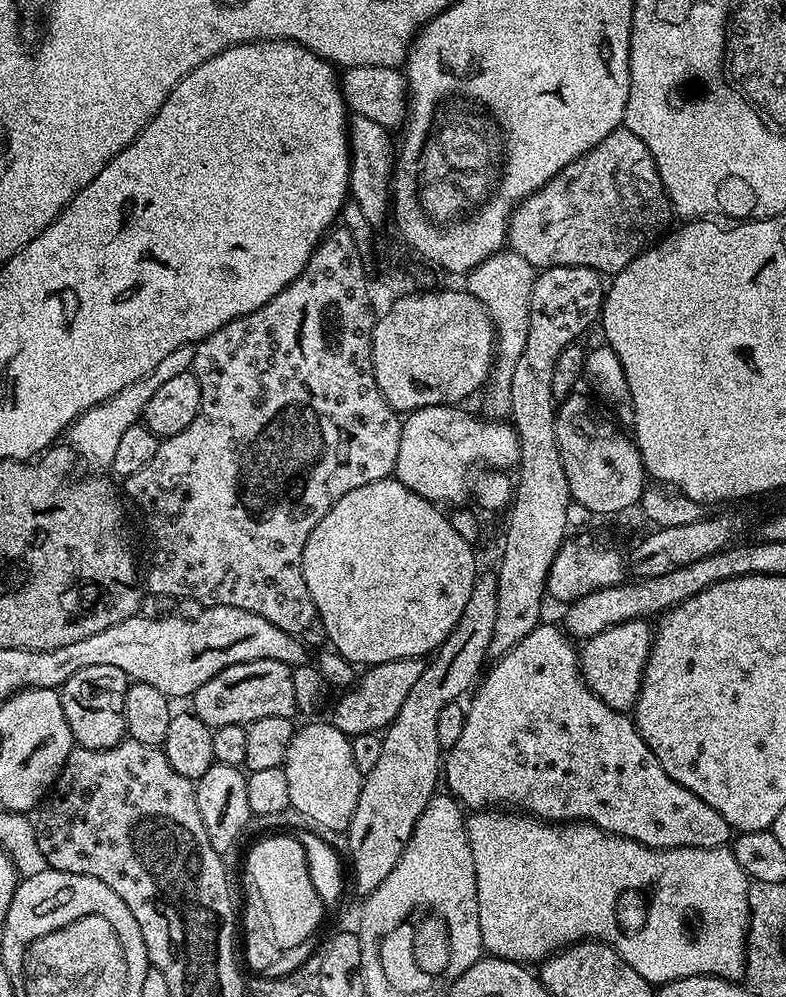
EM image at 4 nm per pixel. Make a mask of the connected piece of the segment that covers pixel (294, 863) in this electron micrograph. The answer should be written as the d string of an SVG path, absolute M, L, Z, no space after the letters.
M268 836L260 840L248 852L248 876L251 887L262 894L262 906L270 918L274 930L274 942L281 950L298 946L298 942L313 939L324 920L326 906L310 882L310 870L306 866L306 854L299 839L293 836Z

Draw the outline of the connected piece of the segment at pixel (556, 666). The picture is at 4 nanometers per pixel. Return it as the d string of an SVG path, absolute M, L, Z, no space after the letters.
M547 622L537 624L534 630L530 630L530 634L526 634L522 650L510 651L505 656L499 657L493 664L496 665L493 668L491 665L483 673L478 687L471 693L472 701L467 701L464 714L466 726L462 726L462 735L458 737L458 742L454 742L452 748L447 749L442 760L443 783L445 785L448 783L447 791L455 796L465 809L496 810L503 806L508 810L519 810L521 813L534 816L537 820L597 824L603 832L613 832L615 836L637 840L638 843L645 844L647 848L723 848L733 839L733 828L728 825L726 818L722 818L722 814L718 814L718 810L714 810L714 806L702 802L702 798L686 790L686 786L674 782L674 778L670 778L670 774L662 770L662 762L658 762L650 746L642 742L642 734L636 729L635 719L631 715L606 706L602 698L595 696L586 687L584 678L580 674L577 645L563 627L556 625L555 628Z

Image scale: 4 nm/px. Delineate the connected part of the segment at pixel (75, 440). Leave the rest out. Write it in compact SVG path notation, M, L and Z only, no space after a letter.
M195 344L178 346L178 350L172 351L166 358L162 358L162 362L158 362L158 366L154 366L154 370L150 370L150 374L138 378L138 382L130 382L130 386L118 390L118 394L114 394L110 399L102 401L101 404L96 404L90 410L86 410L73 422L72 427L66 433L67 443L74 449L75 455L79 459L81 456L82 459L89 460L96 467L93 469L111 469L122 434L126 434L126 430L130 430L130 426L137 424L143 417L146 402L150 402L152 395L165 382L170 378L175 378L177 374L182 374L191 369L195 353Z

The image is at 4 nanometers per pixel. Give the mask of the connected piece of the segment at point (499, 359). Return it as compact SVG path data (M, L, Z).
M501 250L486 258L466 276L466 291L482 302L496 328L496 358L486 385L488 408L492 411L489 413L496 418L509 415L510 378L514 378L514 365L522 350L526 350L526 333L530 330L530 290L536 281L536 273L537 269L517 252Z

